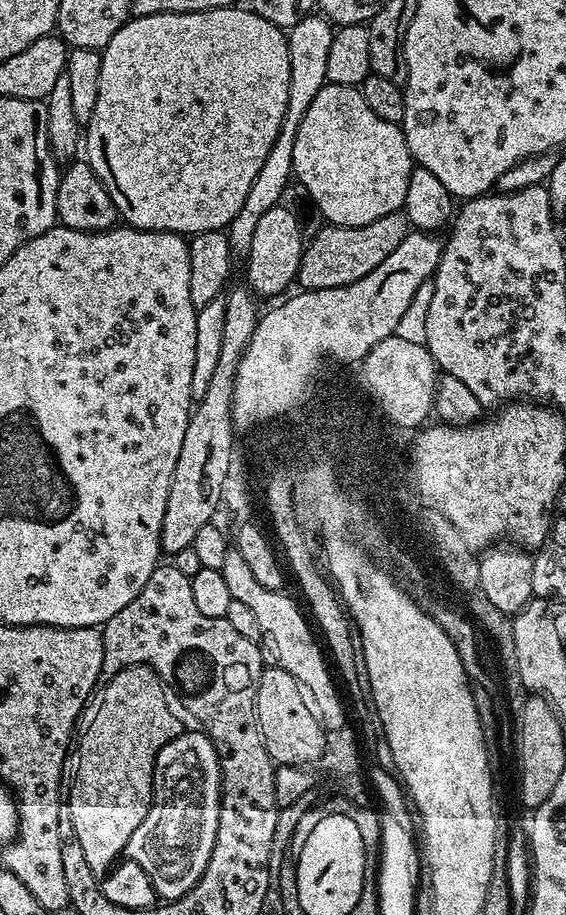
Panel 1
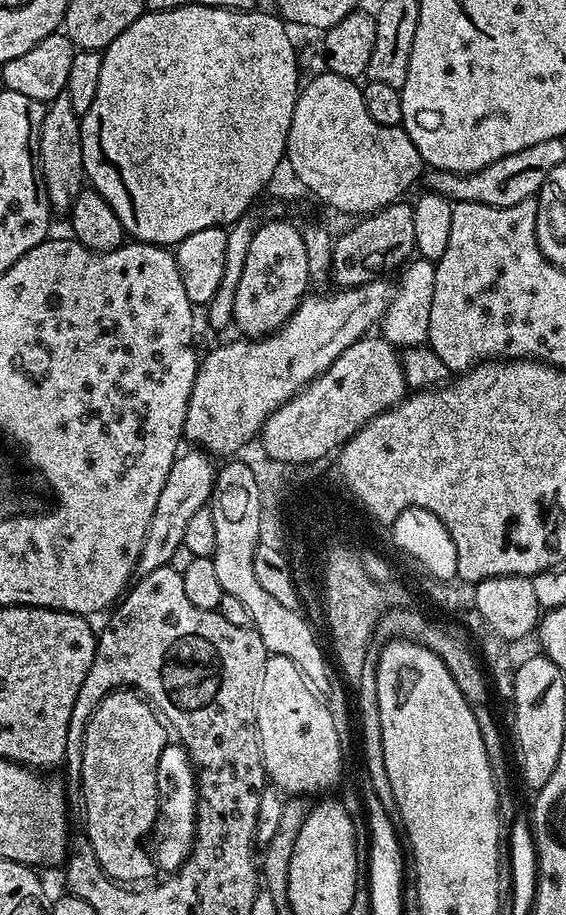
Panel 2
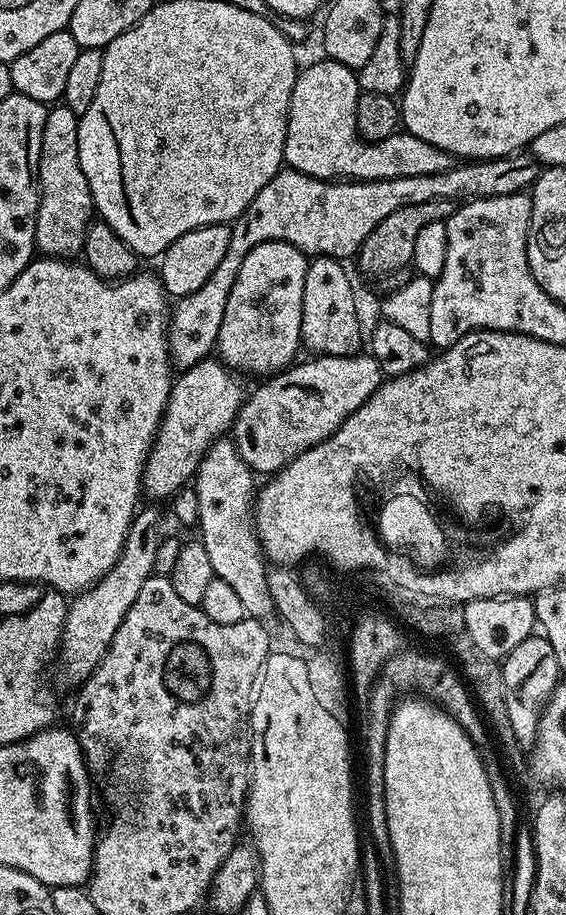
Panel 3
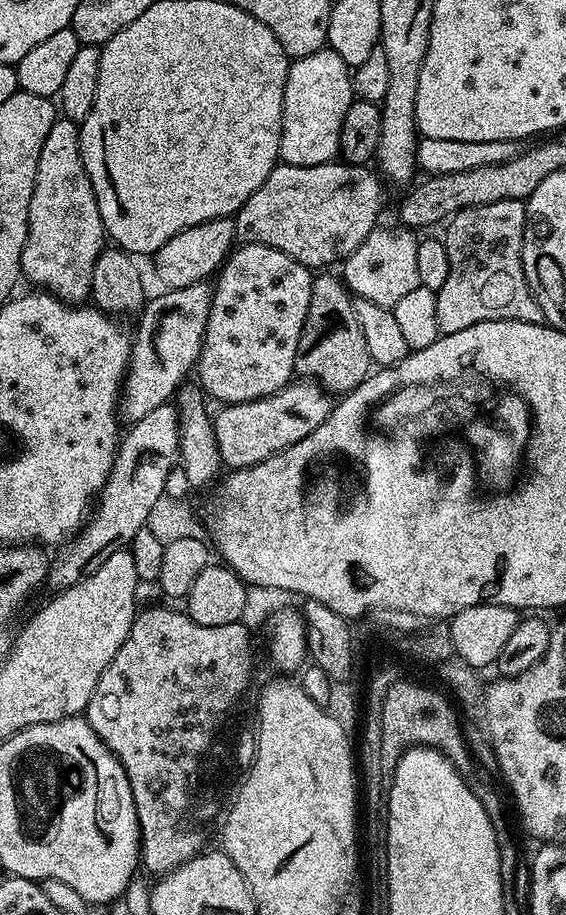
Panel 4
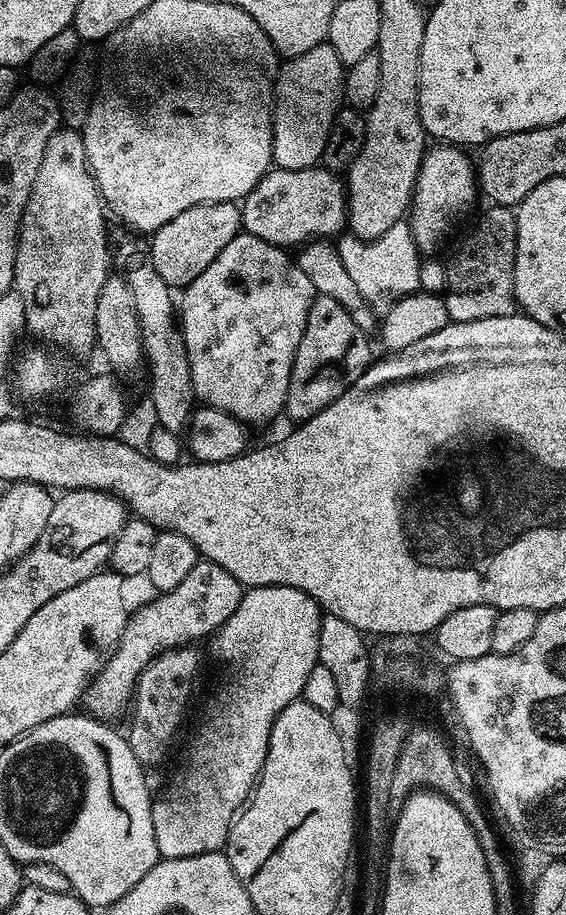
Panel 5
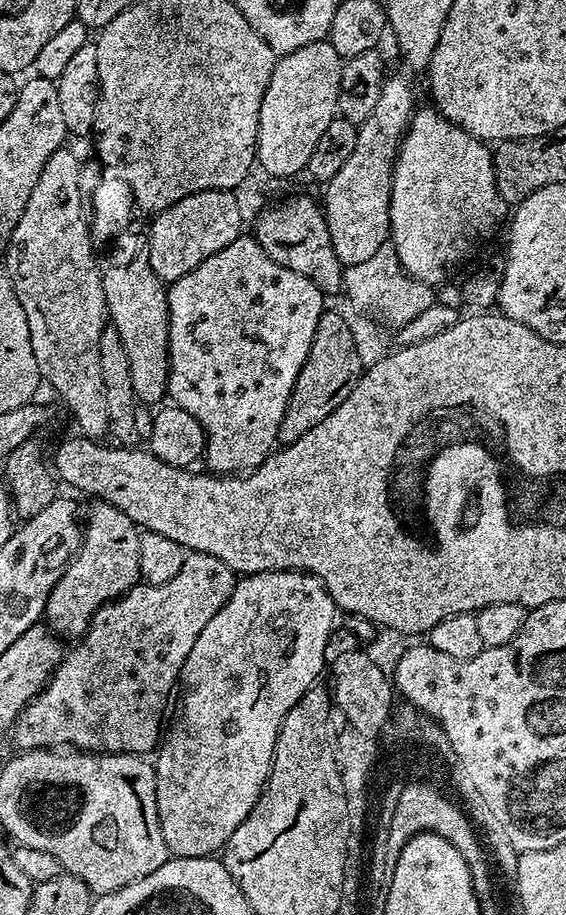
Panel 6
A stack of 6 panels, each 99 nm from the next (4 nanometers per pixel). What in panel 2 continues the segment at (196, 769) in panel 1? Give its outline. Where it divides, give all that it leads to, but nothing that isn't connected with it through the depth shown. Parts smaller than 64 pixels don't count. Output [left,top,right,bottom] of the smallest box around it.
[150,744,198,874]

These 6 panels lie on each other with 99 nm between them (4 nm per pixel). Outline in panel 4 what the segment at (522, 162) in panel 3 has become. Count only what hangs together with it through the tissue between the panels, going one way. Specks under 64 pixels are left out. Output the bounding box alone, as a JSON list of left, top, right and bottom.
[122,162,384,422]

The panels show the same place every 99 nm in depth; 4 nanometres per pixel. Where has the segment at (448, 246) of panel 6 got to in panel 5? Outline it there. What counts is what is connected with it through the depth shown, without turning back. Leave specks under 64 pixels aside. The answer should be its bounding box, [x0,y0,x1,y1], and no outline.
[410,142,478,254]

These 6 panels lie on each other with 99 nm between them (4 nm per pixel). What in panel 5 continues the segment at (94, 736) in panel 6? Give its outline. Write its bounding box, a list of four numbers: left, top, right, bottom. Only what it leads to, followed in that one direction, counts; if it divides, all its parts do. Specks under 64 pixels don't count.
[82,559,245,722]

